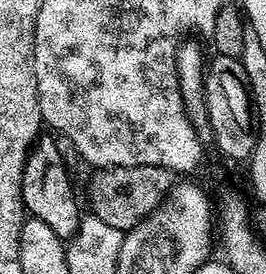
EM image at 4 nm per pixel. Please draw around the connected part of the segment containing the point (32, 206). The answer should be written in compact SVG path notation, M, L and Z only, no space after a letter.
M50 134L38 136L31 152L28 153L22 176L23 204L25 211L33 219L46 223L46 226L61 239L69 240L77 232L82 219L82 211L80 212L72 184L62 166L64 162L62 154L53 139L55 137Z

